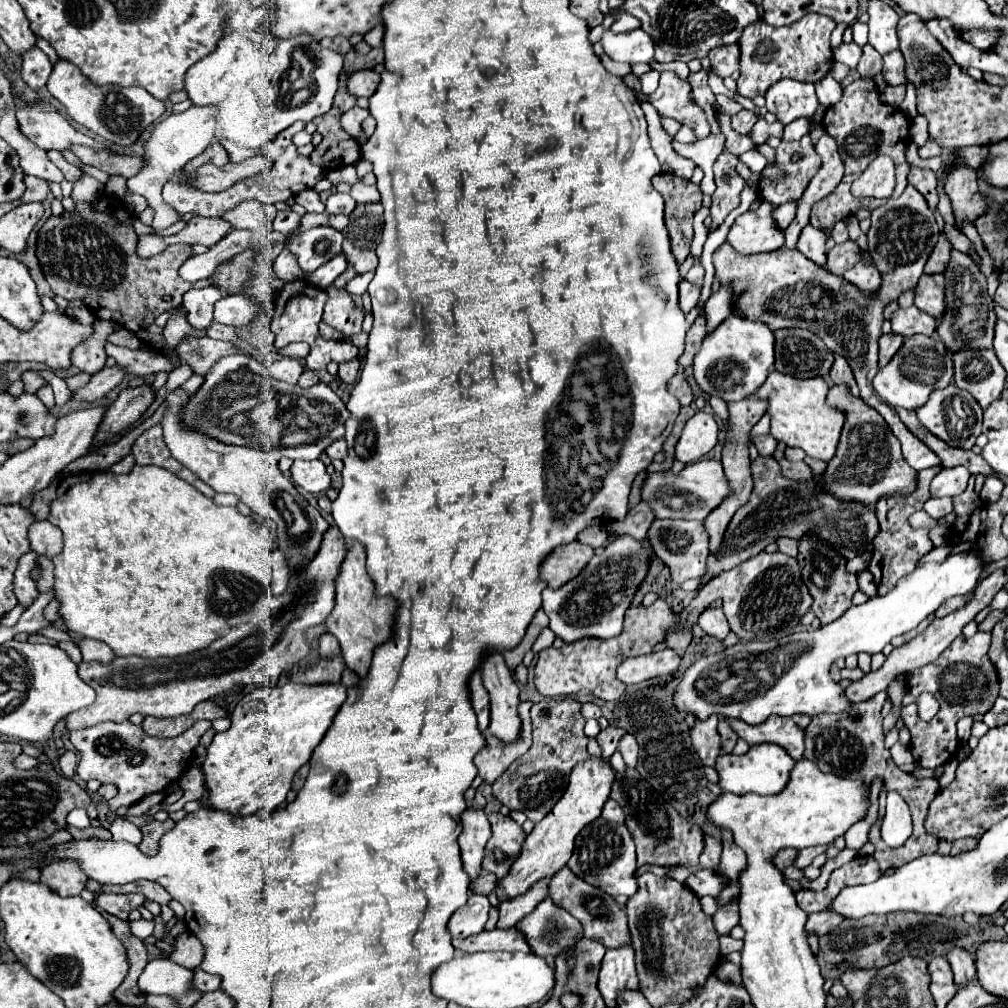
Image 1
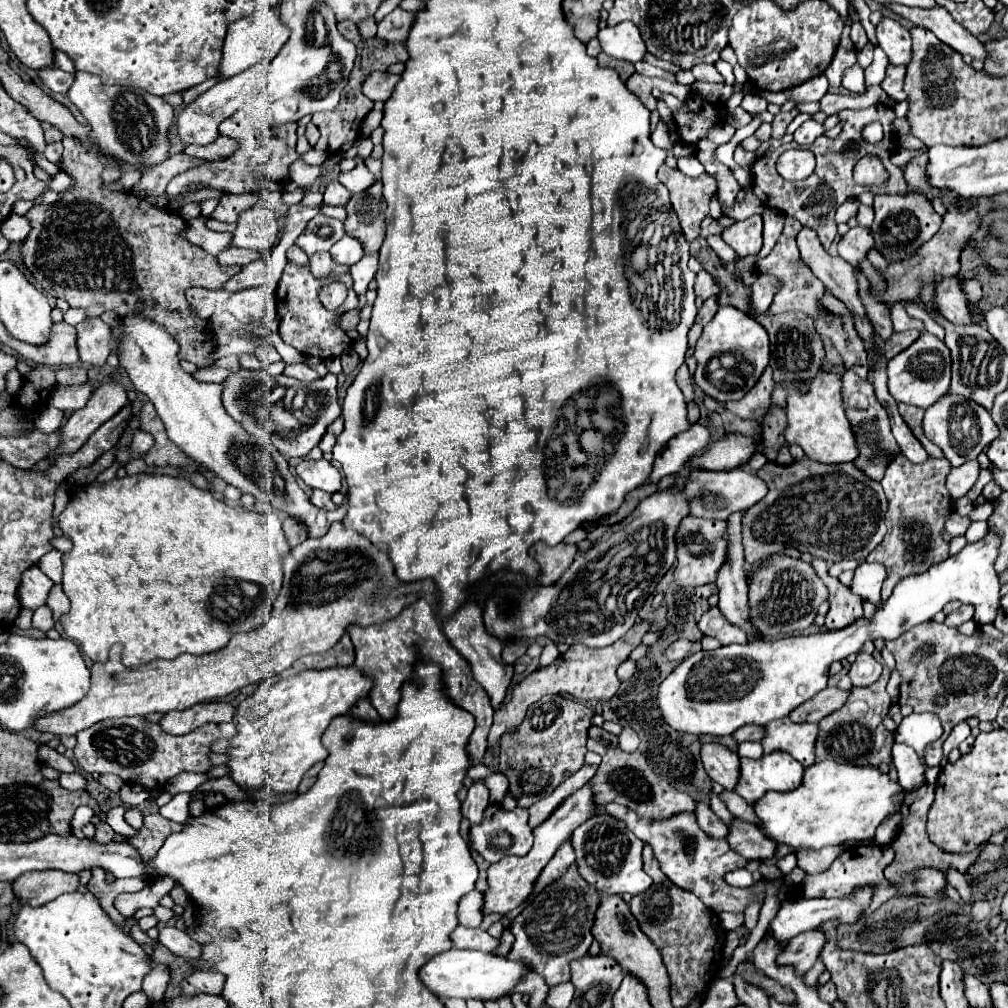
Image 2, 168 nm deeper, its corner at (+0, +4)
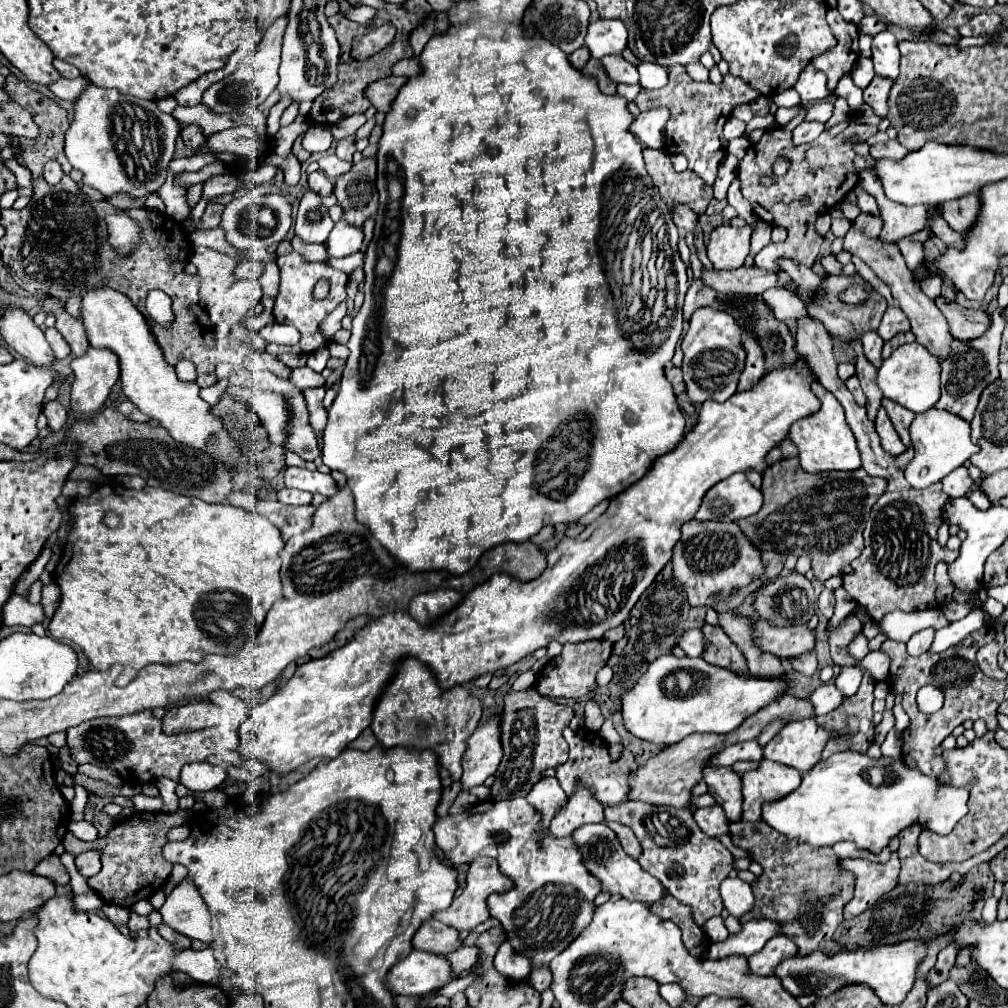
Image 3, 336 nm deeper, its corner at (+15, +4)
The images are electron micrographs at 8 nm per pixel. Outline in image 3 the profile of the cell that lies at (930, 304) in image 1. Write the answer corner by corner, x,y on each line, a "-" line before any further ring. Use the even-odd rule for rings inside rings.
944,296
936,298
934,302
940,308
940,312
944,314
944,318
948,320
950,334
954,338
960,338
960,340
976,338
976,336
984,334
984,330
990,326
990,316
982,310
970,310
970,308
956,306
956,304
948,302

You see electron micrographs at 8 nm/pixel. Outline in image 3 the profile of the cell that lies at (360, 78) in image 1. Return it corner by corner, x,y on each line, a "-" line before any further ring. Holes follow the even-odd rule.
386,76
386,78
380,78
376,82
370,82
364,90
366,98
372,102
372,106
380,112
388,112
390,110
390,102
392,98
398,94
398,88
406,82
406,78
400,78
400,76

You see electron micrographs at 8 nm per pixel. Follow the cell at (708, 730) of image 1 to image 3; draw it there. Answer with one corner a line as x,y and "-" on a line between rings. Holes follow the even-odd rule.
708,766
702,772
702,780
708,784
708,792
724,808
730,822
740,820
740,776
732,768

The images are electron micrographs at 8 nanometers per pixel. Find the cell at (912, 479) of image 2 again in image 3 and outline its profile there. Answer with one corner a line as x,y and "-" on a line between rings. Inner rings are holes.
810,316
798,320
798,332
796,332
796,350
808,364
808,368
814,372
816,380
830,390
838,402
842,404
846,412
846,422
850,430
856,436
858,450
862,456
862,468
870,476
886,476
888,488
882,494
882,498
874,504
874,510
870,514
870,520
864,530
864,542
866,548
856,558
852,566
852,574
844,576
844,590
862,606
868,608
868,614
872,620
880,620
886,612
892,610
924,610
924,608
934,608
934,566
936,562
952,562
956,558
954,552
942,550
936,542
936,530
938,522
942,522
942,506
946,504
948,496
942,492
940,484
934,484
932,488
926,490
916,490
908,486
904,480
904,470
908,462
914,456
914,450
908,448
900,456
886,454
880,446
880,438
876,434
874,422
868,420
866,408
858,406
844,386
844,382
836,376
836,360
832,356
832,342
828,338
826,328
822,326
820,320
814,320

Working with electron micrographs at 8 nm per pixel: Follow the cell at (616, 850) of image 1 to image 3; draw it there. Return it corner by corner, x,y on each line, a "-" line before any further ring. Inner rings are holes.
584,824
580,826
572,838
576,840
576,846
582,854
582,864
584,868
596,878
600,880
600,890
602,892
610,892
610,894
620,894
626,900
638,900
644,904
652,904
656,900
660,900
664,896
664,886
652,878
652,874
644,872
640,868
640,864
632,858
628,858
628,854
624,854
616,834
604,824

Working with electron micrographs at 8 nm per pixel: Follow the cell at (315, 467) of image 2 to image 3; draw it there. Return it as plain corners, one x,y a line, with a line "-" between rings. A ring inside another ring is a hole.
286,468
284,472
286,488
298,488
298,490
308,490
312,494
324,494
324,496
334,496
338,492
336,482
332,480
330,474
322,474
318,470
306,470
306,468

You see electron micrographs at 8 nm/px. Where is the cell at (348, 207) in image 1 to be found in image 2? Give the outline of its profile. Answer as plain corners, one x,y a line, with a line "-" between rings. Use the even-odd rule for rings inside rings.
331,180
327,184
327,188
325,188
325,204
329,204
329,206
345,206
349,202
349,198
351,198
351,194
337,180

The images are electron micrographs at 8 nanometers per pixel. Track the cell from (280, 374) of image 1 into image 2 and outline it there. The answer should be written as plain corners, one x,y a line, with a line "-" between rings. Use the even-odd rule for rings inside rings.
289,364
289,366
285,368
285,376
297,378
297,380
301,380
301,382
315,382
315,380
321,378
321,376
319,376
315,370
311,370
307,364

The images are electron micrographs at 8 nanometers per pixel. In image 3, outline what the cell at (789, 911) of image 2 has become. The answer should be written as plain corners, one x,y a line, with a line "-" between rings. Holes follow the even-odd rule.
760,918
760,920
748,920
742,924
740,934
728,936
724,942
714,942
708,948
706,958
724,958
730,954
740,954
740,956
752,956
764,948
764,944
774,938
780,932
780,924

